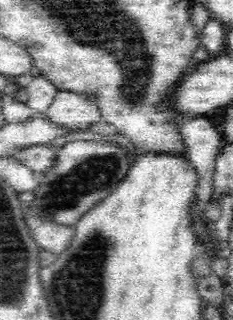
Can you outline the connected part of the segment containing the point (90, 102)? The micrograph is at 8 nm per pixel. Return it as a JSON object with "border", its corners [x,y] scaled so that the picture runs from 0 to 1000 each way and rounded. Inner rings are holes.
{"border":[[[258,284],[232,306],[210,341],[193,350],[206,375],[262,388],[275,400],[348,400],[369,406],[403,394],[421,419],[446,419],[446,388],[429,334],[416,328],[421,303],[378,291]]]}

